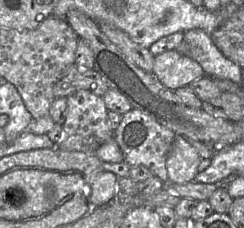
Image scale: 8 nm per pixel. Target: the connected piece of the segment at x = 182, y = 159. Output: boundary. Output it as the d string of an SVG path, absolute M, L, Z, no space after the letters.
M176 136L166 161L170 184L185 184L194 181L198 174L201 157L189 141Z

